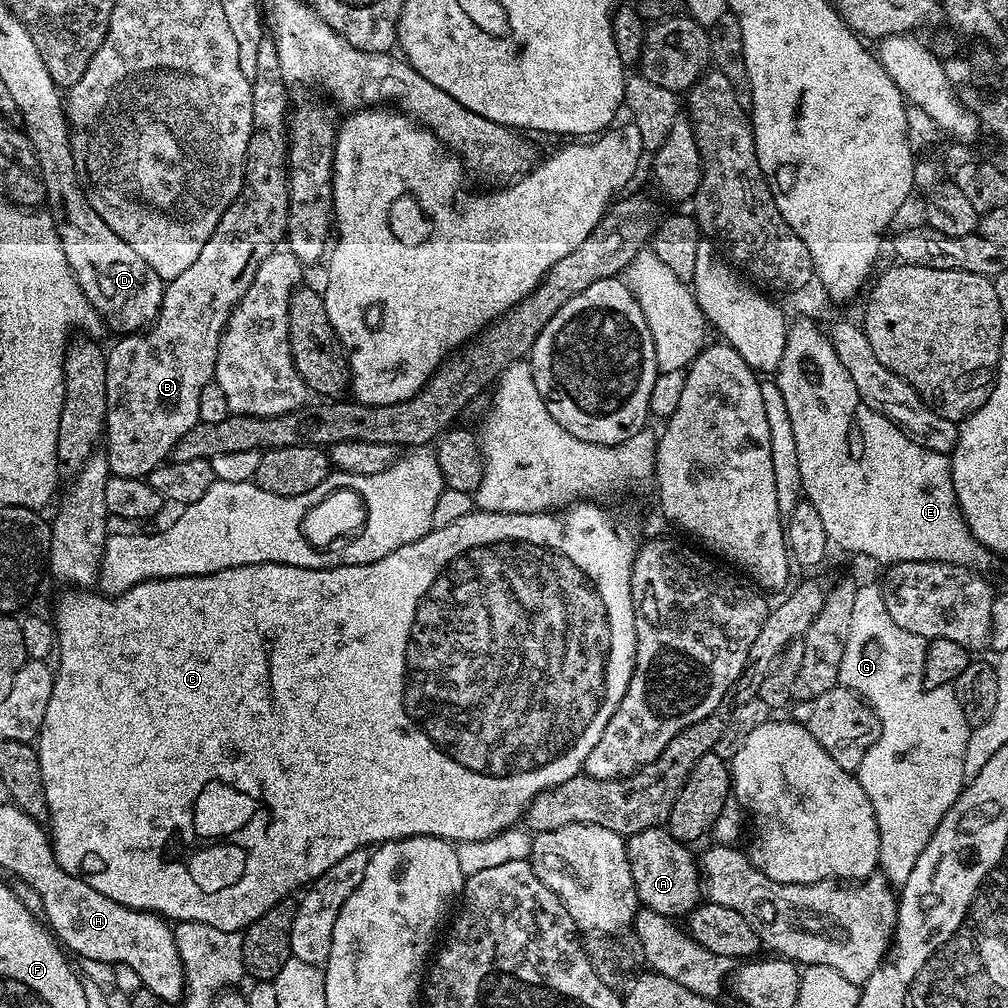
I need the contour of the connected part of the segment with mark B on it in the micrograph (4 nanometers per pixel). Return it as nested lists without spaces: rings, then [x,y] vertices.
[[[270,38],[262,39],[258,42],[258,70],[255,78],[252,79],[252,97],[254,98],[254,122],[252,123],[252,137],[250,138],[250,146],[246,150],[246,162],[244,163],[244,185],[238,194],[238,198],[226,210],[226,214],[222,214],[222,218],[218,222],[218,226],[214,230],[214,234],[210,234],[210,238],[206,242],[206,246],[202,246],[198,258],[194,258],[194,262],[187,268],[182,270],[182,274],[178,274],[178,278],[167,281],[164,285],[164,297],[162,298],[162,306],[160,313],[151,325],[141,331],[131,334],[124,334],[119,337],[120,341],[108,348],[106,352],[107,360],[105,362],[105,378],[106,378],[106,398],[108,399],[108,415],[106,423],[106,442],[108,440],[108,448],[106,447],[106,455],[108,458],[108,470],[113,476],[135,476],[137,478],[147,478],[154,469],[160,467],[171,457],[174,446],[186,433],[192,429],[195,424],[201,423],[199,418],[198,406],[201,397],[202,388],[214,380],[216,375],[216,363],[218,362],[218,348],[222,342],[222,334],[228,325],[230,314],[238,306],[238,302],[246,294],[246,290],[250,290],[250,282],[254,282],[254,274],[258,270],[258,266],[262,263],[271,252],[277,251],[276,244],[285,239],[288,231],[288,121],[290,119],[290,103],[288,104],[288,88],[284,71],[280,69],[278,62],[278,54],[276,53],[276,44]]]

